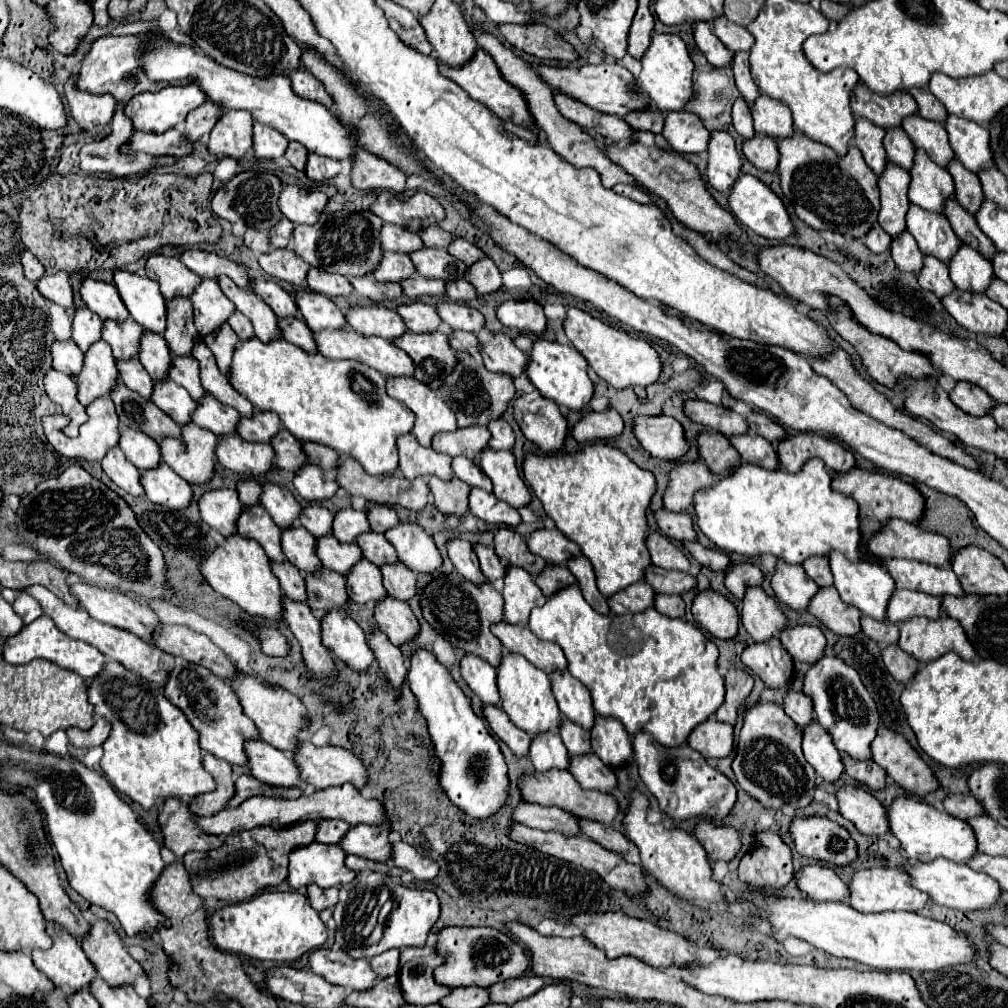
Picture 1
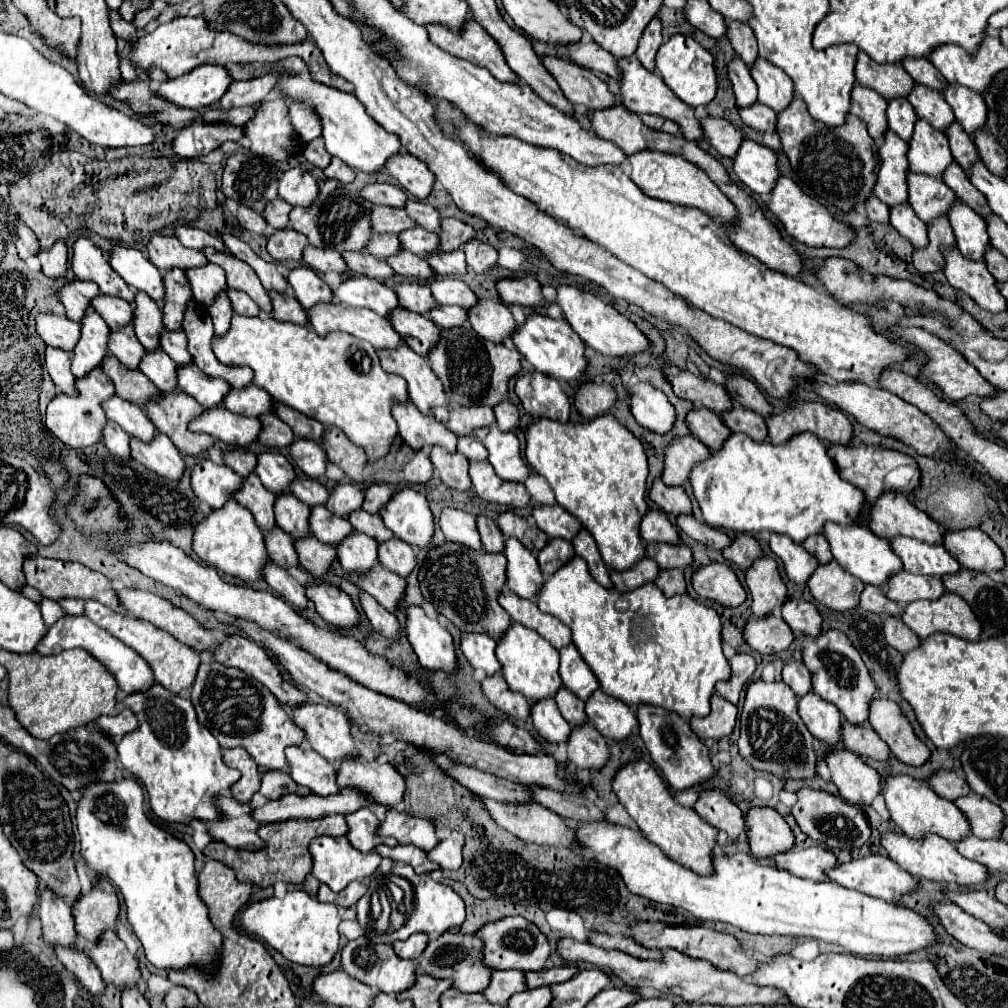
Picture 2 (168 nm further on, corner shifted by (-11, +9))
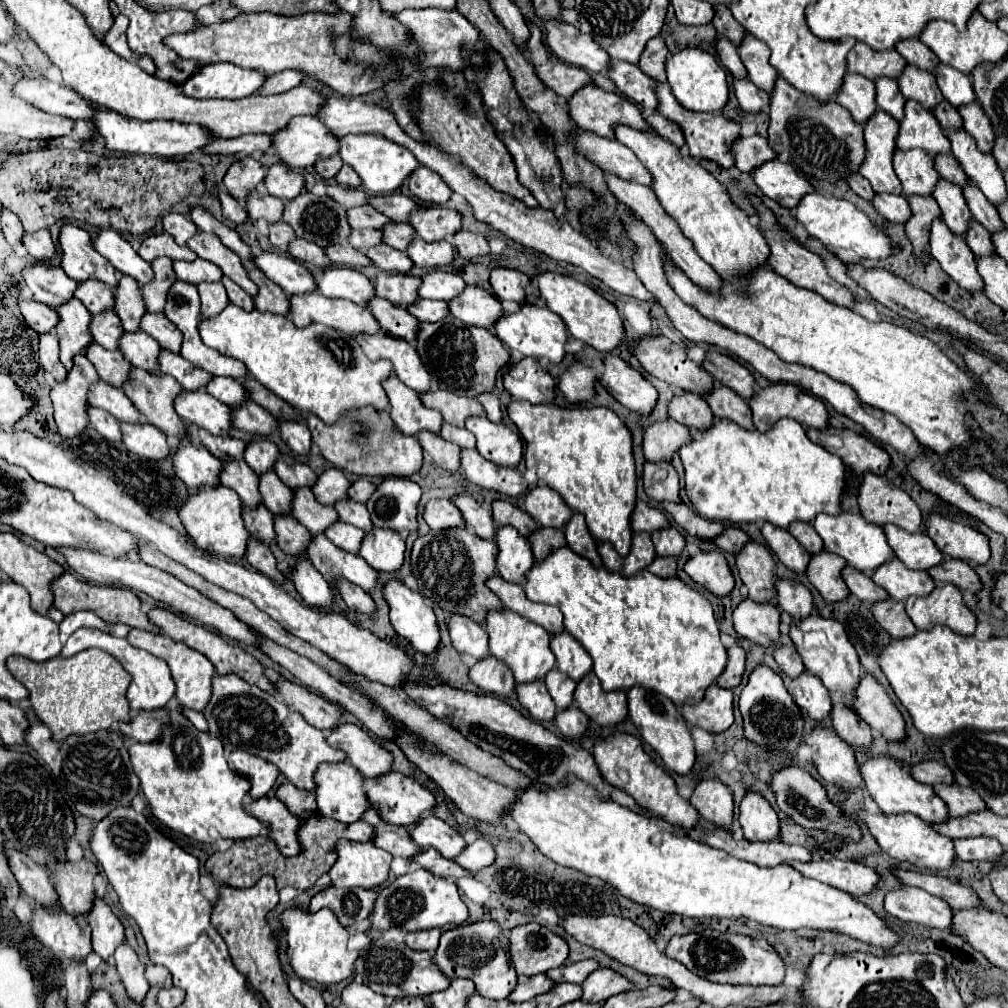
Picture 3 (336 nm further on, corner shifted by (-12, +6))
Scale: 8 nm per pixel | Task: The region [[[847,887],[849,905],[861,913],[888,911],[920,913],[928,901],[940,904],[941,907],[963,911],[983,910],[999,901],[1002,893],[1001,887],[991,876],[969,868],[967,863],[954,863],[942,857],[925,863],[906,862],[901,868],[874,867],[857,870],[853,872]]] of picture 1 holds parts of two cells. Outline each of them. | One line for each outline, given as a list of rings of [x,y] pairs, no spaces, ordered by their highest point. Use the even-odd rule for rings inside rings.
[[[939,857],[936,860],[925,863],[911,864],[906,862],[901,869],[907,873],[913,888],[930,896],[930,901],[940,904],[941,907],[956,908],[957,910],[983,910],[999,901],[1001,887],[984,872],[978,872],[969,868],[966,864],[951,862]]]
[[[874,867],[853,872],[847,884],[849,889],[848,903],[861,913],[880,913],[888,911],[907,911],[920,913],[930,901],[930,896],[913,888],[909,876],[901,868]]]

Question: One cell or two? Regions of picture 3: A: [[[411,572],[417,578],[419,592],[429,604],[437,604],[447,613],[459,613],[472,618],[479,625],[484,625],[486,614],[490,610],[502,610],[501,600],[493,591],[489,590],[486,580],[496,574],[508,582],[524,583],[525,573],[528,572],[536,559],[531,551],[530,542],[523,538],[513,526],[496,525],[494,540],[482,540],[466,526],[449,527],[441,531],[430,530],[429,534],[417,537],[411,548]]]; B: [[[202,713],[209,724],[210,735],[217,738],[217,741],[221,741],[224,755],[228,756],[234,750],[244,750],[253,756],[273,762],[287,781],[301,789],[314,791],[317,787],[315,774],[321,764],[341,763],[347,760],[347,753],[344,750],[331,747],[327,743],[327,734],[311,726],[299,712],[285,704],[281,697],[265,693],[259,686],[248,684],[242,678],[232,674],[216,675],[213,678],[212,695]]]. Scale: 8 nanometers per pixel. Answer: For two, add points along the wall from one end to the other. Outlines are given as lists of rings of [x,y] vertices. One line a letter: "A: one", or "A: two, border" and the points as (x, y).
A: two, border (494, 540), (496, 546), (495, 571), (497, 573)
B: one

